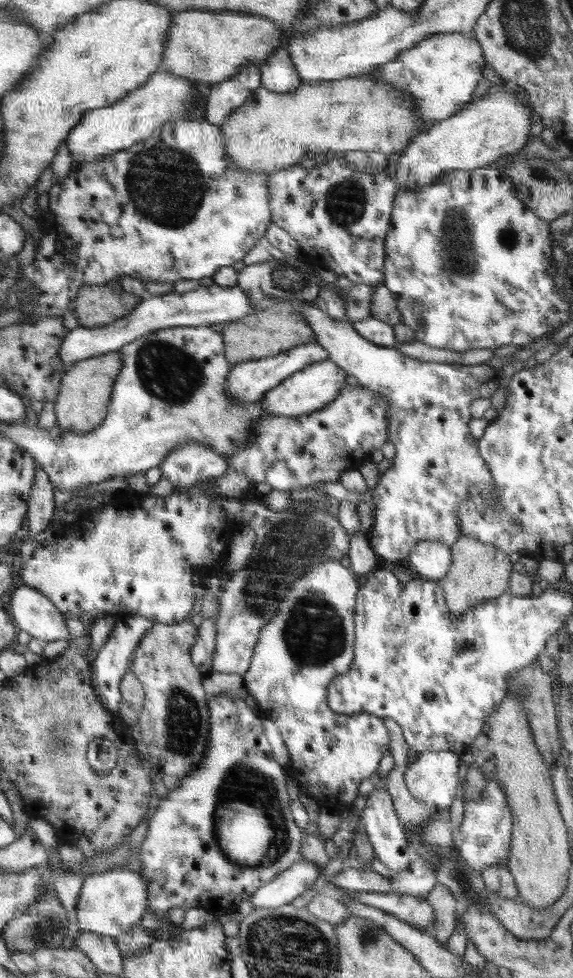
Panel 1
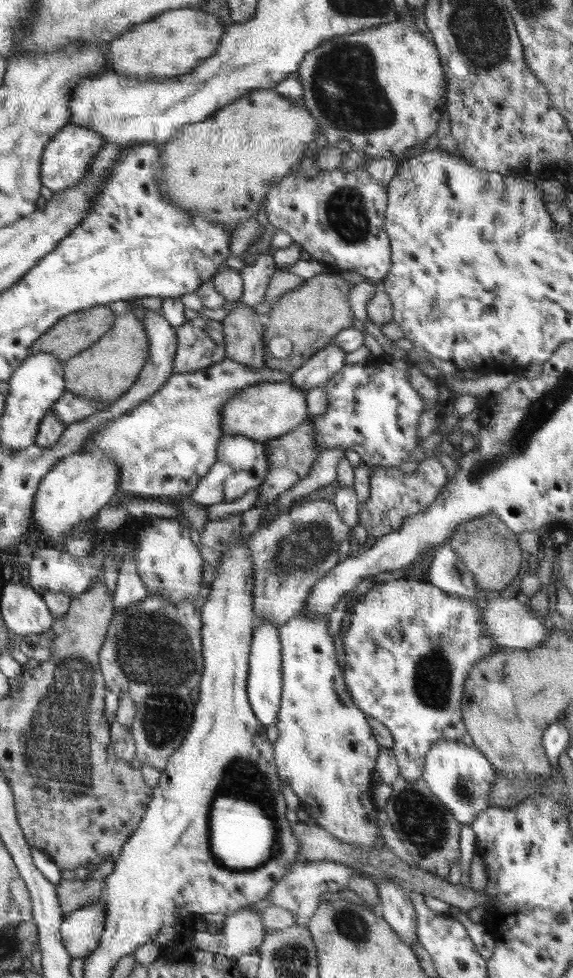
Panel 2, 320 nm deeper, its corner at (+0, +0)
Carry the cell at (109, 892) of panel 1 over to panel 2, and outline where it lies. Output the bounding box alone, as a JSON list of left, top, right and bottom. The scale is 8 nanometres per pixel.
[60,890,106,958]

